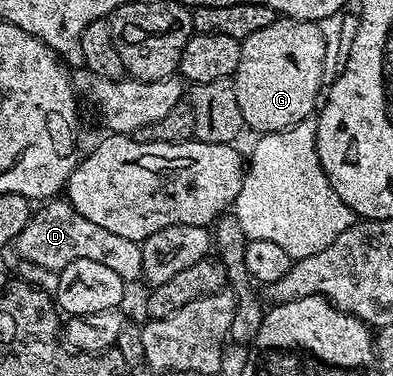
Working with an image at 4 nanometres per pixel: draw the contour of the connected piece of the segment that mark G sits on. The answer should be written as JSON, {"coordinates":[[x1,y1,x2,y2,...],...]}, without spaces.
{"coordinates":[[276,18,272,26,264,26,264,30,248,34,248,38,242,41,240,66,236,66,232,77,243,125,249,131,251,128,254,134,265,134,283,132,286,128,296,126,301,120,311,119,315,115,316,105,323,91,322,79,324,79,324,34,320,34,315,21]]}

